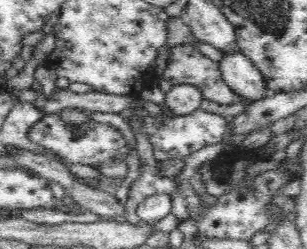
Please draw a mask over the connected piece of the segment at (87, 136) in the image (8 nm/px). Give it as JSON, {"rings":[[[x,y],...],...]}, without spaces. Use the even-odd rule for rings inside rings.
{"rings":[[[46,114],[30,127],[27,135],[30,141],[36,142],[40,147],[47,148],[50,152],[60,156],[64,164],[73,162],[74,164],[89,164],[98,168],[106,161],[112,159],[125,161],[128,156],[128,144],[120,130],[94,120],[83,126],[74,127],[62,121],[58,114]]]}

